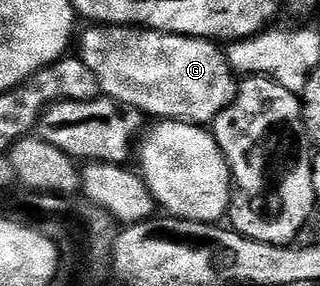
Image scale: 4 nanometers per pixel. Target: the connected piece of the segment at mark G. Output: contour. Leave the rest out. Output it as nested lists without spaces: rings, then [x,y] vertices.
[[[92,24],[78,38],[78,56],[94,72],[103,97],[113,98],[124,106],[133,106],[145,116],[156,120],[191,122],[193,126],[207,127],[236,98],[237,75],[228,62],[227,53],[219,50],[215,41],[206,38],[188,38],[184,34],[167,34],[161,30],[146,30],[138,26],[109,26]]]

